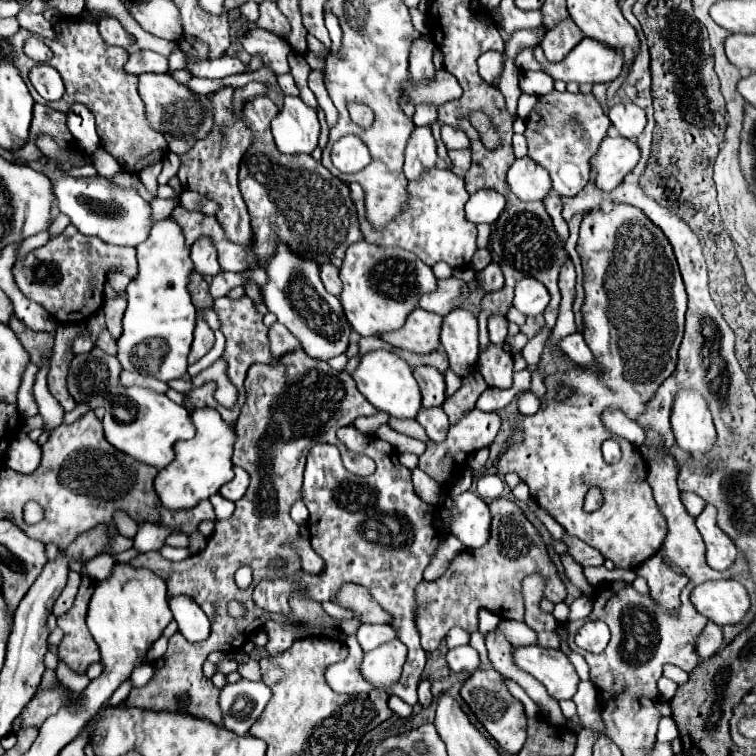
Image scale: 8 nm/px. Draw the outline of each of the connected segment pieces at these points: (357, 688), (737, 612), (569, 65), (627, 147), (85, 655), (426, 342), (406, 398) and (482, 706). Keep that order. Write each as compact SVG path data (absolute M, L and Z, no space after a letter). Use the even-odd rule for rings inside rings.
M355 635L348 636L345 644L348 648L348 657L344 661L341 661L341 663L331 665L325 671L329 687L335 689L337 693L363 693L363 691L375 689L361 675L360 663L364 653Z
M719 579L695 587L693 605L717 625L735 625L749 611L751 599L739 581Z
M583 37L561 63L549 63L539 47L535 55L545 73L549 73L553 79L563 79L565 83L611 83L623 67L621 51L591 37Z
M605 137L597 155L591 159L595 169L595 183L603 191L617 187L623 177L637 165L641 151L635 141L627 137Z
M81 579L81 589L75 597L73 607L57 619L57 625L65 633L59 643L59 657L65 665L75 665L79 675L83 675L91 663L97 663L101 659L99 647L85 625L91 593L93 593L93 581Z
M417 307L409 315L409 319L405 321L405 327L401 327L401 331L381 335L381 339L391 343L393 347L399 347L399 349L405 349L411 353L419 353L419 355L427 355L427 353L433 353L439 349L441 323L443 323L441 315L427 313L425 309Z
M379 349L379 351L363 355L359 367L353 373L353 379L357 381L357 387L363 393L363 397L379 411L385 411L397 419L415 419L417 417L417 413L421 409L419 385L413 377L411 367L395 353Z
M477 669L471 673L471 677L461 685L459 695L463 701L471 707L479 723L487 729L487 733L499 743L499 747L507 753L519 753L523 743L525 743L525 731L527 731L527 719L525 719L525 709L521 701L509 695L507 687L503 685L503 677L495 669Z

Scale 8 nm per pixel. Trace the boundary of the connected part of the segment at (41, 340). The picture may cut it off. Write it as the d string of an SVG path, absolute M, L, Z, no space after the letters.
M17 317L11 319L9 327L13 329L13 333L15 333L17 339L21 341L21 345L29 351L31 363L41 365L41 363L43 363L43 355L47 355L47 353L53 349L53 335L31 331L31 329L25 327Z

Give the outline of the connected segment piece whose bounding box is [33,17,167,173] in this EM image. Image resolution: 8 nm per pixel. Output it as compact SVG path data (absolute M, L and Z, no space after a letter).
M61 17L53 23L53 27L57 31L57 39L47 41L55 53L51 67L57 69L65 81L65 95L59 101L45 101L33 89L35 101L63 113L67 113L75 101L85 103L97 119L97 135L103 149L111 153L127 171L141 173L145 167L159 163L163 153L167 153L167 141L161 133L153 131L145 119L145 105L137 93L139 77L125 71L125 63L129 59L127 49L109 47L101 35L97 35L97 25L83 19Z

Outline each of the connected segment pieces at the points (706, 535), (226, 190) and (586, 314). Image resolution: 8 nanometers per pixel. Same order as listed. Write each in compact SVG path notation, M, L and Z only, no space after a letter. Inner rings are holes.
M707 505L703 513L695 519L697 529L707 547L707 565L715 571L725 571L735 563L737 547L735 543L717 527L715 523L717 511L713 505Z
M225 87L213 95L213 105L215 105L215 125L209 137L197 141L191 151L181 155L181 169L177 173L183 189L197 191L209 199L215 199L221 209L217 213L217 221L225 231L225 237L231 243L237 245L249 245L251 243L251 225L249 225L249 215L245 201L241 197L241 191L237 187L237 171L239 171L239 161L243 153L249 149L249 143L253 139L251 131L243 125L241 113L233 113L233 89ZM223 131L229 131L229 145L221 145Z
M615 203L613 209L611 209L609 213L603 211L603 209L585 213L585 217L583 217L583 221L581 221L581 235L579 235L579 243L577 243L577 253L579 253L579 257L581 257L583 273L585 273L585 279L583 279L583 287L585 287L585 305L583 305L583 309L581 309L581 311L583 311L583 323L585 323L583 337L585 337L585 343L589 343L589 349L593 351L593 355L597 355L597 363L601 363L601 375L593 375L593 371L585 371L585 367L573 367L573 369L569 369L567 373L557 373L557 375L545 377L545 387L547 387L545 407L539 409L539 411L537 411L535 415L531 415L531 417L525 417L525 415L519 417L519 427L523 427L523 431L525 431L525 441L523 441L521 445L509 443L507 453L505 453L505 455L501 457L501 461L499 461L499 473L505 475L505 473L509 473L509 471L515 471L515 473L521 477L521 481L525 481L525 483L529 485L531 497L537 497L535 501L537 501L559 525L563 525L565 531L567 531L569 535L575 535L575 537L579 537L581 541L585 541L587 545L597 547L605 559L611 559L611 561L615 563L617 569L637 569L645 559L653 557L653 555L661 549L663 539L667 537L667 521L665 521L665 517L661 515L661 511L659 511L659 507L657 507L657 503L655 503L655 499L653 499L653 491L651 491L649 483L645 481L647 465L645 465L641 453L639 453L629 441L625 441L625 439L613 435L611 431L607 431L607 429L603 427L603 423L601 423L601 413L603 413L605 407L619 407L629 419L637 419L637 417L643 413L647 399L649 399L649 397L657 391L657 387L675 371L675 365L677 365L677 347L679 347L679 343L681 343L681 339L683 339L683 323L685 323L685 311L687 311L687 293L685 293L685 285L683 285L683 279L681 279L681 273L679 273L679 267L677 267L677 259L675 259L675 255L673 255L673 247L671 247L669 239L663 235L663 231L661 231L641 209L637 209L637 207L633 207L633 205ZM561 385L571 387L573 393L571 393L567 399L557 401L557 393L559 393L559 387L561 387ZM605 439L615 439L615 441L619 443L619 447L621 447L621 453L623 453L623 455L621 455L621 461L619 461L617 465L609 465L609 463L603 461L601 443L603 443ZM593 485L597 485L597 487L603 491L603 499L605 499L605 501L603 501L603 507L601 507L601 509L597 509L597 511L593 511L593 513L585 513L585 511L583 511L583 497L585 497L585 491L587 491L589 487L593 487Z

